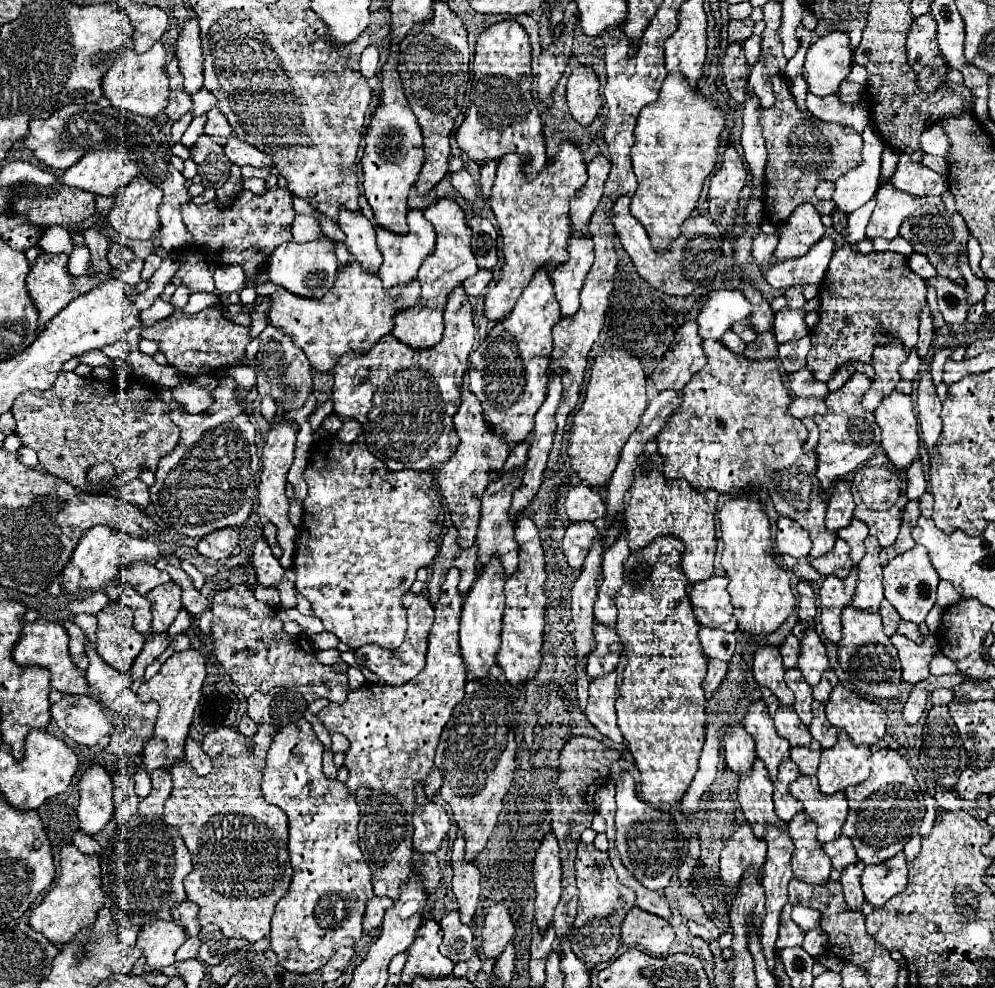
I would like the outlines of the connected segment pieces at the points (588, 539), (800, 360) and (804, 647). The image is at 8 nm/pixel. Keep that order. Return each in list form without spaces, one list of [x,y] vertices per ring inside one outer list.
[[[572,522],[564,534],[564,556],[572,568],[582,568],[598,530],[592,522]]]
[[[804,336],[798,342],[784,342],[778,346],[778,360],[782,368],[790,374],[806,364],[806,356],[810,350],[810,338]]]
[[[808,620],[808,628],[804,638],[800,640],[800,656],[798,656],[798,670],[806,678],[810,686],[816,686],[828,668],[826,648],[820,636],[814,630],[814,620]]]

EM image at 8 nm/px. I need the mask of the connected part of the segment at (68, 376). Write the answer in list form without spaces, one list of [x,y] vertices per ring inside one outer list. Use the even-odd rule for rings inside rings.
[[[60,372],[50,390],[28,390],[18,396],[12,406],[12,414],[18,422],[16,434],[24,446],[36,450],[40,466],[72,486],[78,484],[80,490],[90,488],[86,482],[86,470],[98,462],[110,462],[118,470],[122,484],[138,478],[142,466],[154,472],[162,454],[176,446],[180,434],[178,426],[170,420],[170,406],[160,402],[158,392],[136,376],[112,376],[110,380],[96,380],[82,378],[74,372]]]

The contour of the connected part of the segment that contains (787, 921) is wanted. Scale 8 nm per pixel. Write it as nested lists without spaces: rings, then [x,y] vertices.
[[[786,904],[782,908],[782,914],[780,914],[780,932],[778,932],[778,940],[776,940],[778,950],[792,948],[792,946],[802,946],[802,940],[804,940],[804,932],[792,922],[790,910],[792,910],[792,906]]]

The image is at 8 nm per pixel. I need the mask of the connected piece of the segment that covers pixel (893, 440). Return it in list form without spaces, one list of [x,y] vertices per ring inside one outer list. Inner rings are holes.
[[[892,392],[874,410],[876,424],[882,428],[882,448],[898,470],[904,470],[918,456],[918,422],[912,412],[912,400],[906,394]]]

